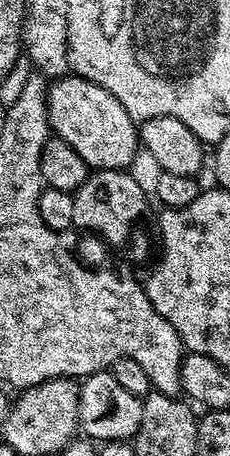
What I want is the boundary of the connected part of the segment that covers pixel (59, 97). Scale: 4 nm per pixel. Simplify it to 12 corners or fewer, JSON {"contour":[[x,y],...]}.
{"contour":[[66,73],[49,84],[51,132],[87,168],[120,171],[139,128],[108,89]]}

